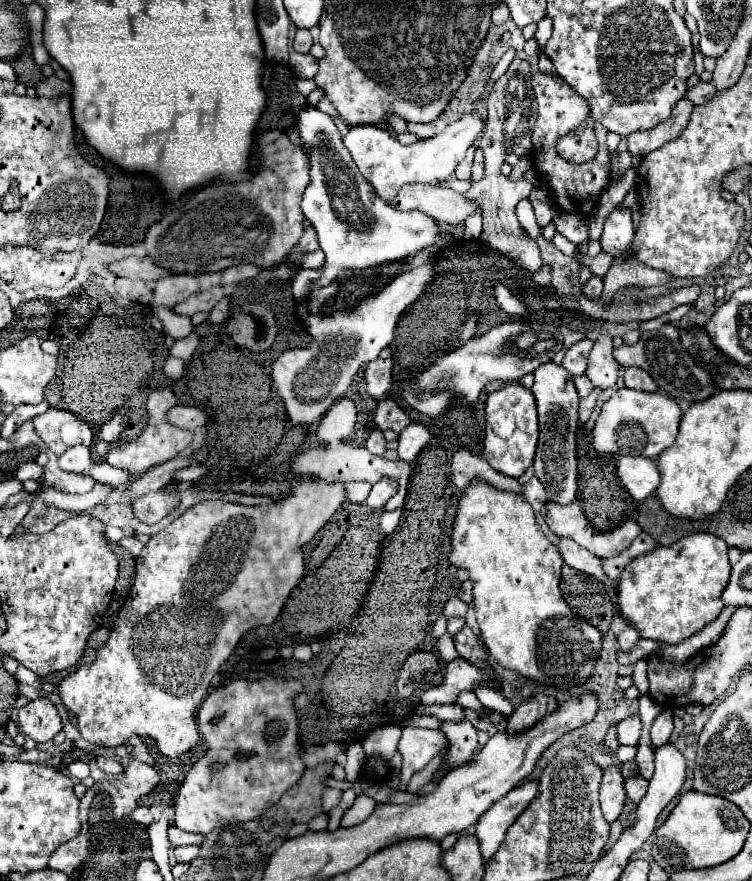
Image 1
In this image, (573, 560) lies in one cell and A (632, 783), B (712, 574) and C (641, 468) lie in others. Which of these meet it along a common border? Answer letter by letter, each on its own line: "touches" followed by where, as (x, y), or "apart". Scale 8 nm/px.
A: apart
B: touches (614, 595)
C: apart

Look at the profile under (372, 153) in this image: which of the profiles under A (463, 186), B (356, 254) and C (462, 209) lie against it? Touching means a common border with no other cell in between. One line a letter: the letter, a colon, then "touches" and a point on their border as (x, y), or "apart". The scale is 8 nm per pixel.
A: touches (445, 180)
B: touches (361, 173)
C: touches (409, 184)

